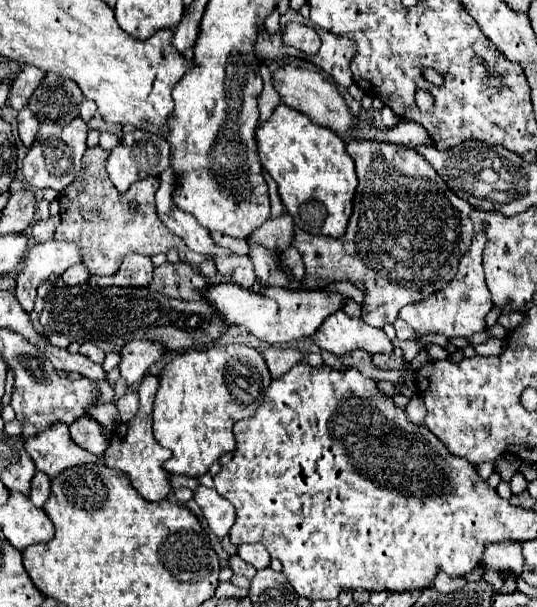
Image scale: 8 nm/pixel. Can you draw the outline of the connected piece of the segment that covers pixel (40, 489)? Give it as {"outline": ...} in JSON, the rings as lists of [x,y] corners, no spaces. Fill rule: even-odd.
{"outline":[[[36,472],[32,478],[32,492],[30,492],[30,500],[42,508],[46,498],[50,496],[50,478],[44,472]]]}

